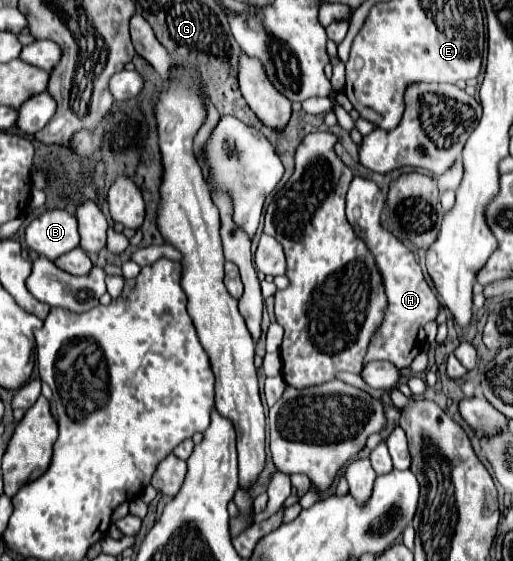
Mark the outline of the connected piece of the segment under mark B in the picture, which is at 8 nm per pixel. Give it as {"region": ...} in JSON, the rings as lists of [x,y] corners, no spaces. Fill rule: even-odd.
{"region":[[[65,209],[45,211],[27,225],[25,243],[37,255],[55,261],[79,245],[75,215],[67,213]]]}

